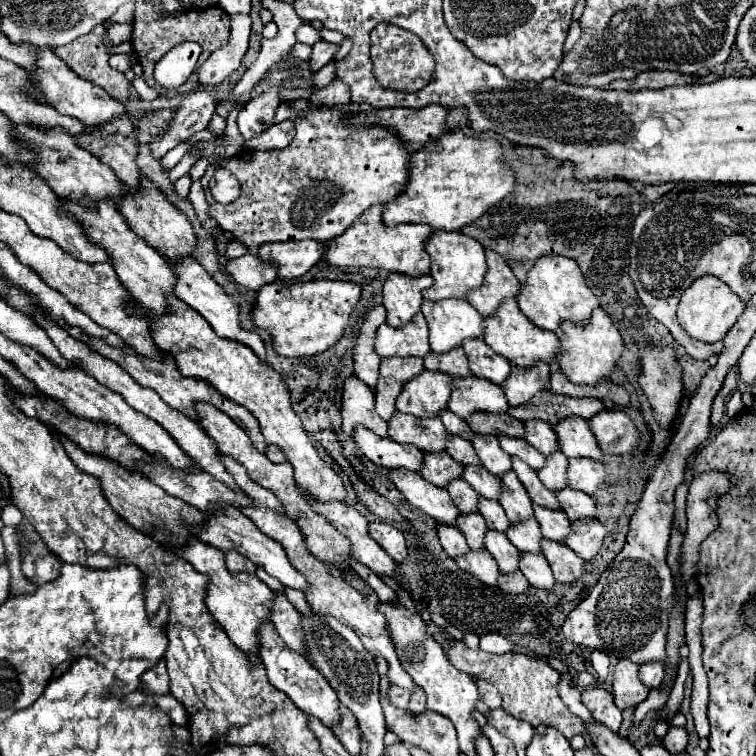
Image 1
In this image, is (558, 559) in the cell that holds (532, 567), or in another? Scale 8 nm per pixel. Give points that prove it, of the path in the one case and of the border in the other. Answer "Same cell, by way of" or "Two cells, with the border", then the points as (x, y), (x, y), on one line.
Two cells, with the border (541, 556), (547, 559), (548, 565), (551, 567), (555, 580), (558, 583)

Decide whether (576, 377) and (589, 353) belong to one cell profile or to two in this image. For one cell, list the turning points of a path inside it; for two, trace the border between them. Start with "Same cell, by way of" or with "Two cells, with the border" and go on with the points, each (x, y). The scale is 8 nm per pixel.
Same cell, by way of (580, 365)

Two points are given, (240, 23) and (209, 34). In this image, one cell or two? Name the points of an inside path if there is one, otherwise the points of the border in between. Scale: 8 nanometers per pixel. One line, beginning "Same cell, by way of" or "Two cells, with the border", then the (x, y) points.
Two cells, with the border (198, 69), (215, 50), (218, 50), (228, 42), (230, 15)

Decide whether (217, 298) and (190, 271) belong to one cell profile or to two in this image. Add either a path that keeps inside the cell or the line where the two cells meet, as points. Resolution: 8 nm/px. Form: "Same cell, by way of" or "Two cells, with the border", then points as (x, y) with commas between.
Same cell, by way of (199, 284)

